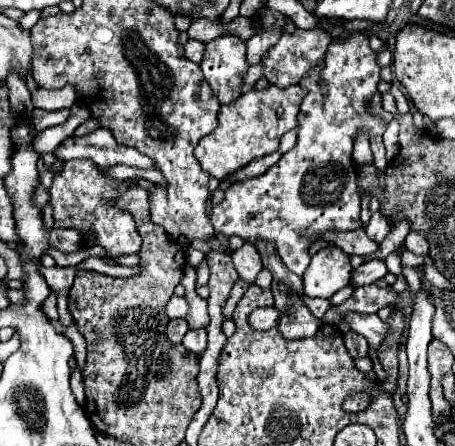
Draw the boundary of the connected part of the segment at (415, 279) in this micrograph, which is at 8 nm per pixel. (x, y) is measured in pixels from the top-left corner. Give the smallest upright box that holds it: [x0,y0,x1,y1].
[402,267,420,299]

